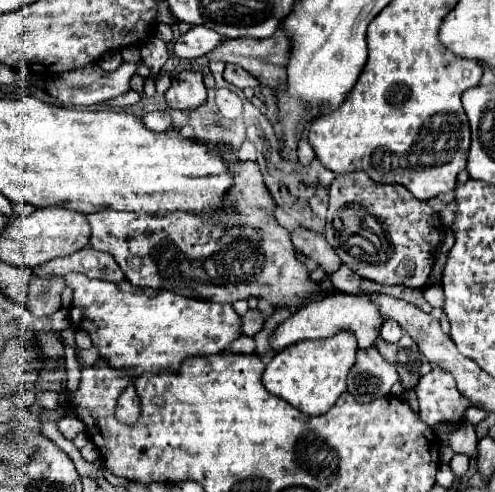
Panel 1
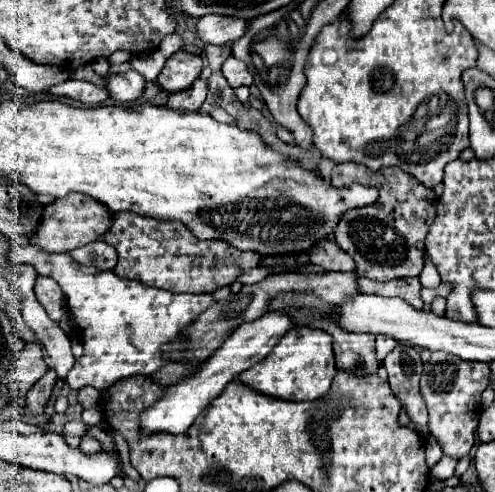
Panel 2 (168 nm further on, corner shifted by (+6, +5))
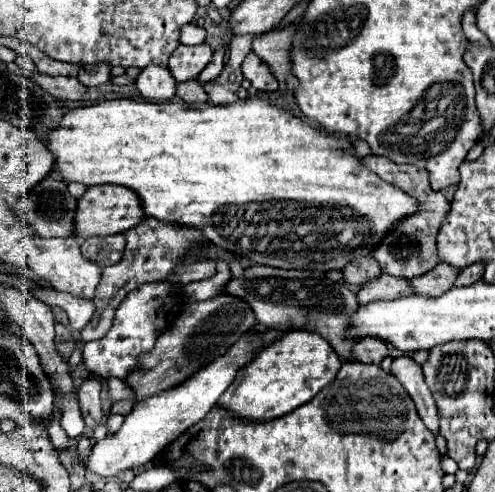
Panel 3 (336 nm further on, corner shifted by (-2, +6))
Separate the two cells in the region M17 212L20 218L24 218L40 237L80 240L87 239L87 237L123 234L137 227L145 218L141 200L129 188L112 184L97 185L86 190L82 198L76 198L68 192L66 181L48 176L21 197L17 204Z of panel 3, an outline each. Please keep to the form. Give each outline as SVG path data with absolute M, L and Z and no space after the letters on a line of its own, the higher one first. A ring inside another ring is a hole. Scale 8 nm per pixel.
M47 176L40 180L29 193L21 197L19 204L17 204L17 212L20 218L24 218L40 237L75 238L77 204L78 198L70 195L66 181Z
M103 184L86 190L82 198L78 198L75 214L75 238L83 240L87 237L104 237L123 234L145 218L141 208L141 200L135 192L120 185Z

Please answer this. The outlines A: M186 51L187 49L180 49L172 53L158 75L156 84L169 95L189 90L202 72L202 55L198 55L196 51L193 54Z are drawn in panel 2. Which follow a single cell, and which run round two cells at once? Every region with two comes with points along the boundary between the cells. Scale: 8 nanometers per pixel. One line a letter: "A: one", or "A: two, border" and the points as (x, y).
A: one

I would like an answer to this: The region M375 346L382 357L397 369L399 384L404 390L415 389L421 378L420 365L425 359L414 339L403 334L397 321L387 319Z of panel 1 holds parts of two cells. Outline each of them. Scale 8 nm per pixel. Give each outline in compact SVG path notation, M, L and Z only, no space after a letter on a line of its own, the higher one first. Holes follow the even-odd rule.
M387 319L385 326L382 326L379 337L386 343L398 343L403 337L403 330L397 321Z
M403 334L398 343L386 343L379 336L375 341L382 357L397 369L399 384L404 390L415 389L420 381L420 365L424 356L410 335Z

